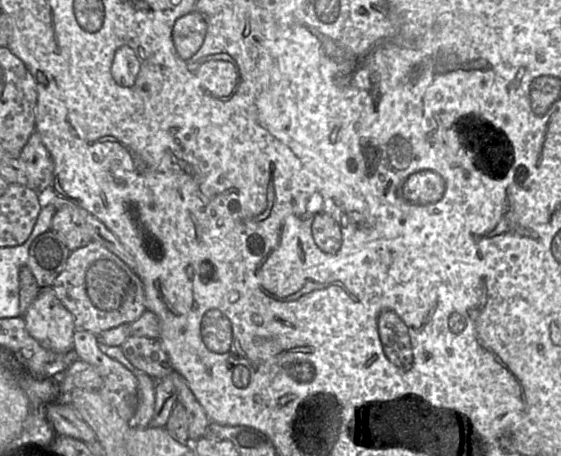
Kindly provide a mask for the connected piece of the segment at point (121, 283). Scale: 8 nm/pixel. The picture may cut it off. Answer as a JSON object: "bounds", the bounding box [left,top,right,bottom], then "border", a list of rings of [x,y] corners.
{"bounds":[52,241,147,336],"border":[[[97,241],[70,253],[52,288],[73,315],[76,331],[89,331],[97,336],[122,324],[131,324],[147,310],[143,284],[137,274]]]}

